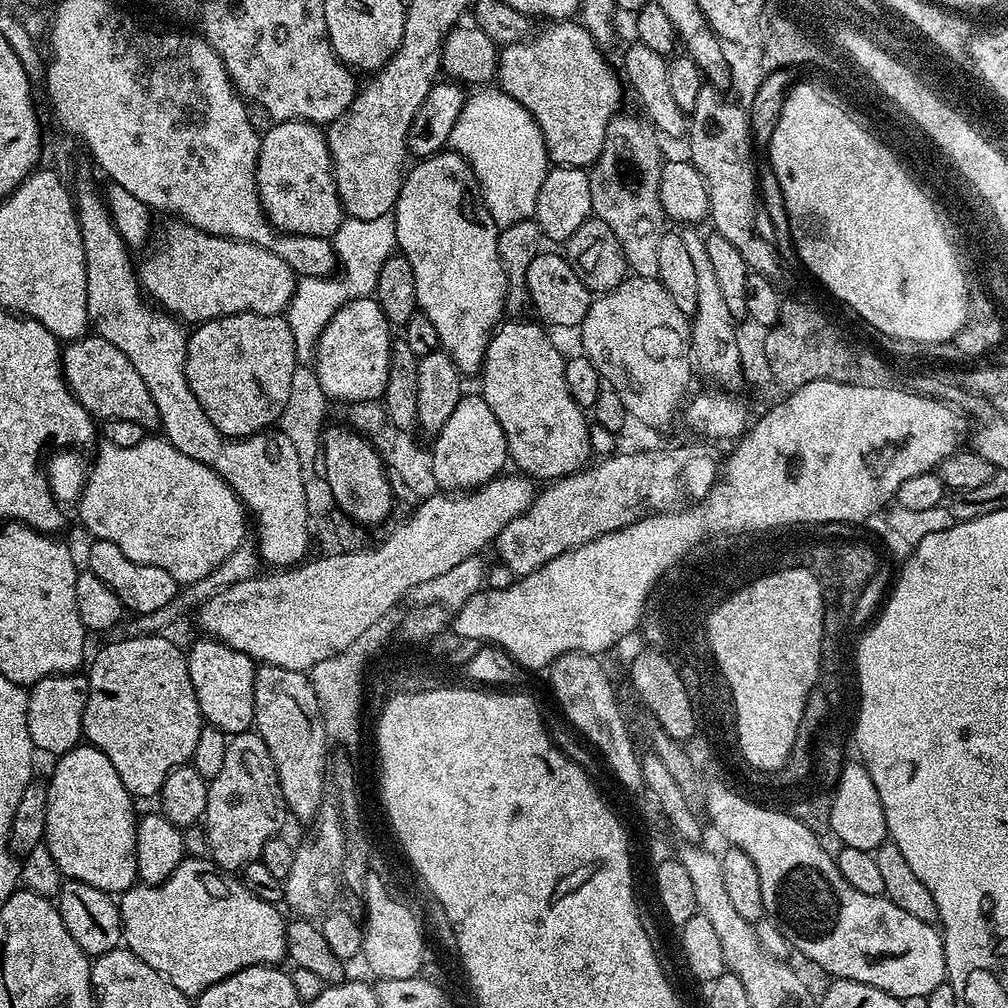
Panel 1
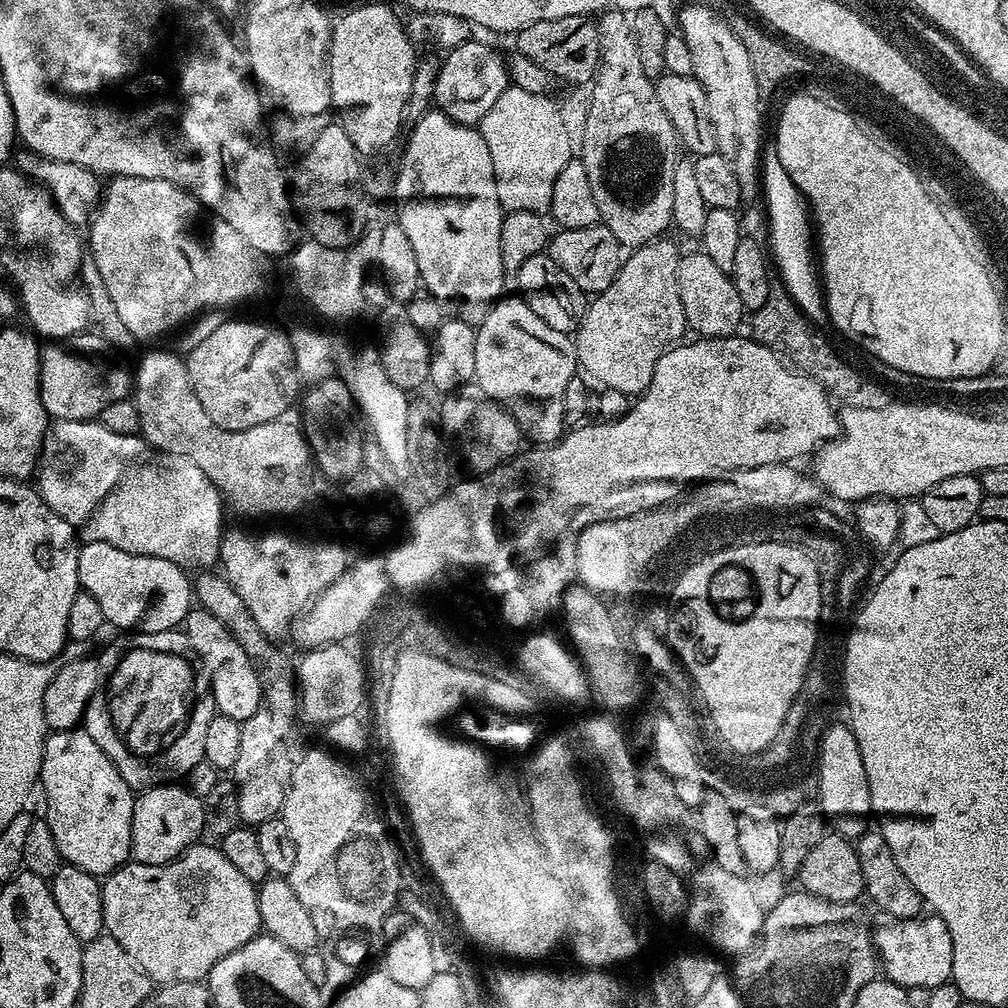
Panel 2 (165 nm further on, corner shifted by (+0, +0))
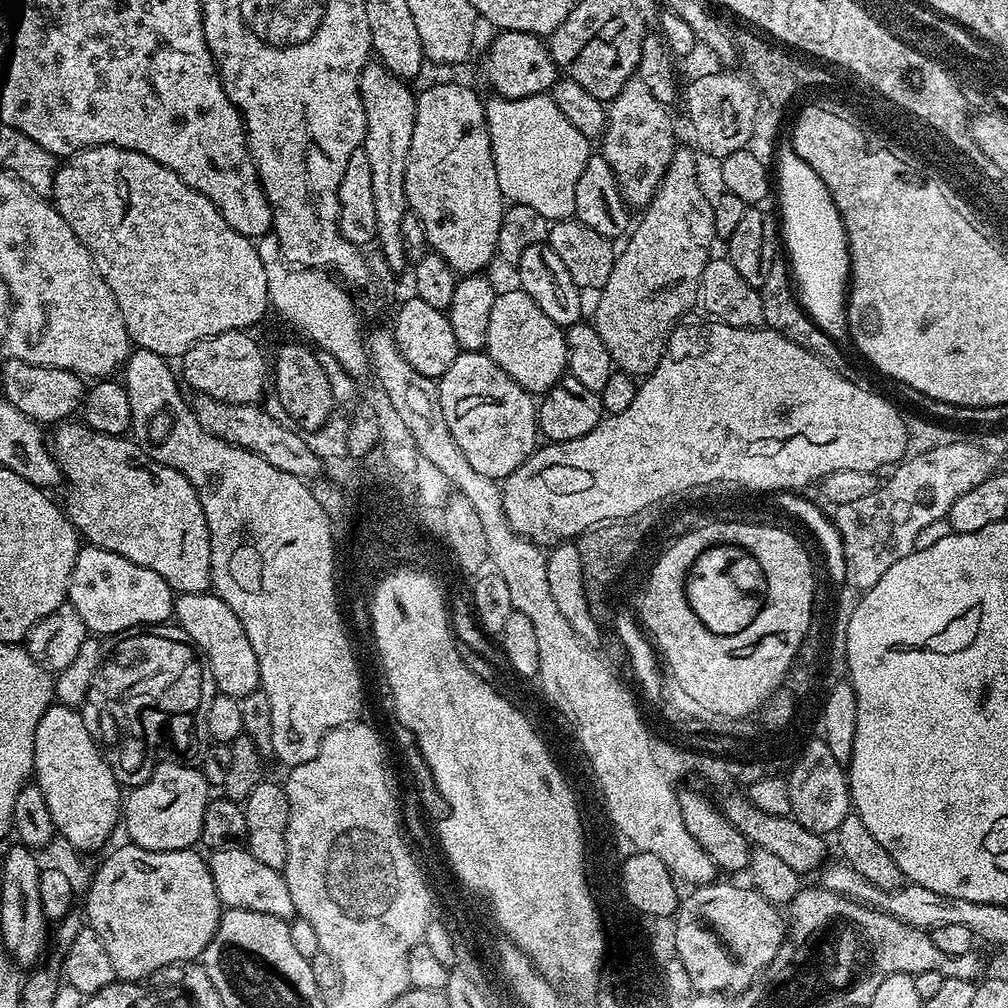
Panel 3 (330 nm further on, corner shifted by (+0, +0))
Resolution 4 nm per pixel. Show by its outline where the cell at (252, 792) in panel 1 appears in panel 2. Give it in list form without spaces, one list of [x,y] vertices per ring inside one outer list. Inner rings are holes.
[[[267,710],[258,711],[250,718],[240,721],[242,743],[230,779],[236,785],[236,815],[248,826],[277,819],[284,806],[284,795],[290,782],[294,756],[288,753],[288,748],[276,728],[279,728],[278,722]]]

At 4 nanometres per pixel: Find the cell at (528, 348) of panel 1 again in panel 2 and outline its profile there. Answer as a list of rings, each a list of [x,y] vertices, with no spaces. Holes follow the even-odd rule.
[[[505,295],[493,304],[476,328],[475,387],[498,401],[516,420],[521,433],[540,446],[555,444],[566,431],[566,386],[578,372],[573,337],[542,322],[519,295]]]

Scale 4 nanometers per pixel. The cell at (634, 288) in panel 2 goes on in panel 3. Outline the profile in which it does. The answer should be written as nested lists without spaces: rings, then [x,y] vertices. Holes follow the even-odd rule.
[[[680,146],[672,153],[672,161],[654,198],[648,203],[647,208],[643,209],[641,216],[644,217],[641,218],[640,225],[637,228],[635,225],[630,235],[623,241],[624,249],[621,247],[616,253],[614,270],[610,270],[606,286],[599,289],[597,295],[600,297],[596,300],[594,320],[596,332],[601,336],[613,365],[633,378],[643,378],[656,369],[660,364],[668,336],[683,317],[680,315],[692,303],[697,303],[702,270],[710,259],[708,251],[712,248],[712,239],[717,239],[718,236],[716,209],[710,196],[708,200],[707,194],[700,189],[700,184],[696,181],[697,153],[693,152]]]

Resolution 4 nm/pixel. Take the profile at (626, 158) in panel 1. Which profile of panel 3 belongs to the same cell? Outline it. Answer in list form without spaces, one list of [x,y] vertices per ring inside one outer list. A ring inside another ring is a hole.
[[[633,78],[622,86],[622,90],[607,105],[608,122],[604,125],[602,141],[604,161],[614,170],[618,190],[624,203],[632,210],[643,210],[654,198],[662,178],[672,161],[677,141],[672,141],[672,120],[668,117],[669,109],[642,82]]]

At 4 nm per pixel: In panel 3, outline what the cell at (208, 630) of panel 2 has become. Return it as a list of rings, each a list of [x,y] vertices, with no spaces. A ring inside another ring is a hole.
[[[211,591],[177,595],[174,600],[174,620],[204,651],[214,674],[217,692],[241,701],[260,688],[258,658],[254,658],[254,646],[250,646],[250,638],[246,638],[246,630],[242,630],[238,614],[234,614],[230,606],[226,606],[224,599]]]

